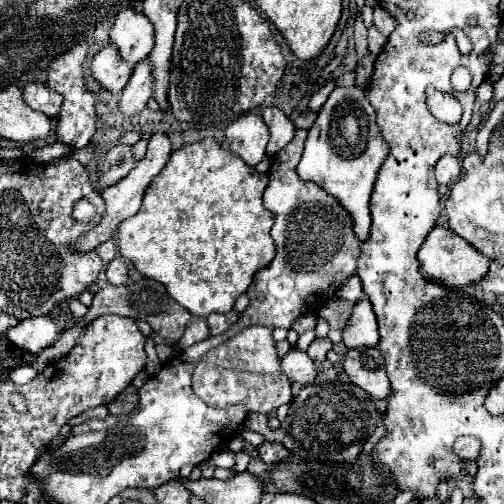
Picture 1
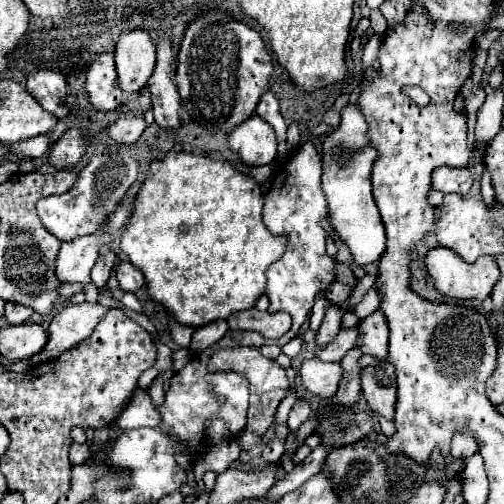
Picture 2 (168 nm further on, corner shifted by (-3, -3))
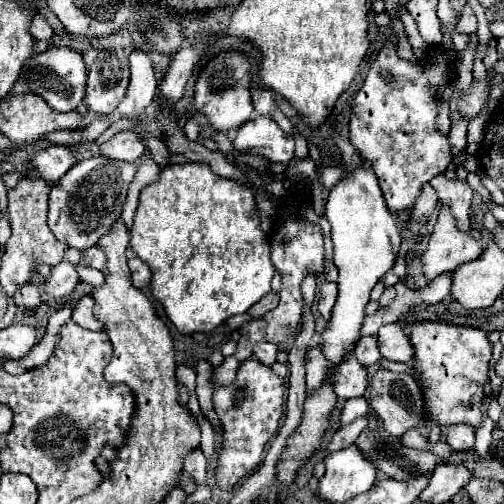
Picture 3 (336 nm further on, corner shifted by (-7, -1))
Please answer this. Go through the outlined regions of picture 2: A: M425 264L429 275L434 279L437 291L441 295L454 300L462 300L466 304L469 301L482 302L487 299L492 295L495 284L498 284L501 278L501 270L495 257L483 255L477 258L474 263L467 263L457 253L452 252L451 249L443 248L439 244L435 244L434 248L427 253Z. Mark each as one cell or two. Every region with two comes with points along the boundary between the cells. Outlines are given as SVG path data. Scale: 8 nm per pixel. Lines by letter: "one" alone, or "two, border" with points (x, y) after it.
A: one

